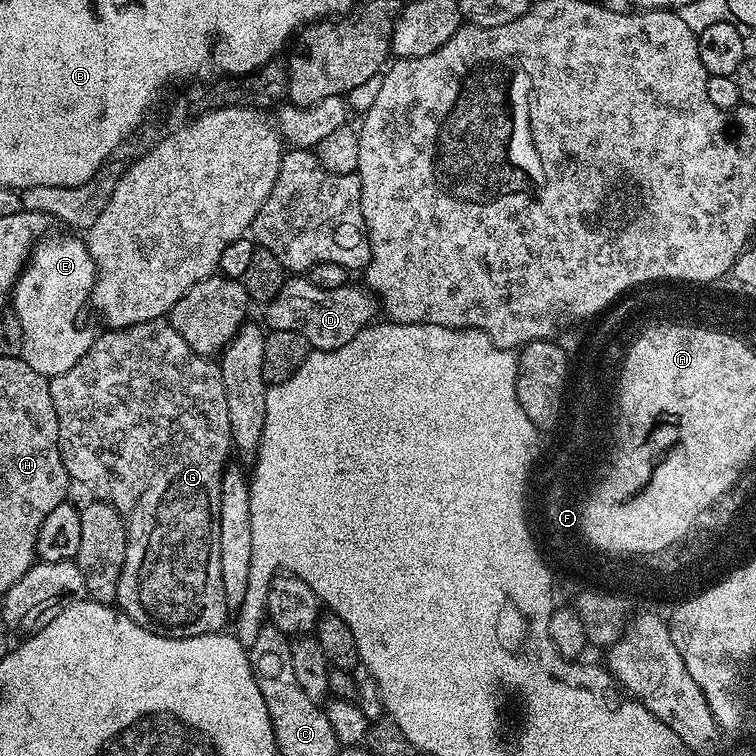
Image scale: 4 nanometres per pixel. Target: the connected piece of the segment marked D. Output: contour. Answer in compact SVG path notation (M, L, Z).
M288 278L276 297L266 304L267 327L274 332L290 330L302 334L313 349L329 352L338 346L346 346L350 338L357 336L363 328L373 323L378 304L373 293L363 287L345 286L334 290L322 290L306 278Z

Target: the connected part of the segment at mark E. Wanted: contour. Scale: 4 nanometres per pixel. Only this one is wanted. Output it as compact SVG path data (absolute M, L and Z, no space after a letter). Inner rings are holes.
M68 234L72 236L56 236L44 238L33 247L30 257L30 263L20 273L16 280L16 286L10 293L10 307L13 312L27 314L27 312L36 312L33 316L25 315L22 319L22 342L24 343L23 359L30 366L30 370L38 370L38 374L46 377L66 374L86 350L90 350L94 339L94 332L88 328L83 328L72 316L67 316L64 312L80 312L85 307L89 307L92 299L92 288L96 284L96 263L90 254L87 243L80 240L79 235Z

